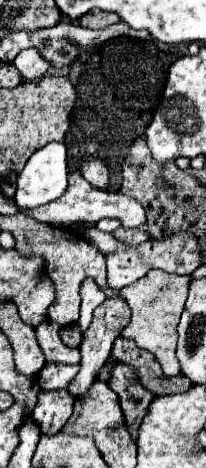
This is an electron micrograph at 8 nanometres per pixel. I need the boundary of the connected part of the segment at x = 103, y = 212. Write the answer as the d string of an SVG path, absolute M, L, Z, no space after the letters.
M70 172L68 190L58 200L50 202L46 206L40 206L40 208L32 210L32 214L24 214L24 216L36 218L38 222L44 222L44 224L64 226L64 228L70 228L74 224L86 224L86 222L96 224L100 218L116 218L116 220L120 220L120 224L124 228L138 228L146 222L144 208L134 198L128 198L120 192L108 192L108 190L100 192L88 180L84 180L78 172Z

